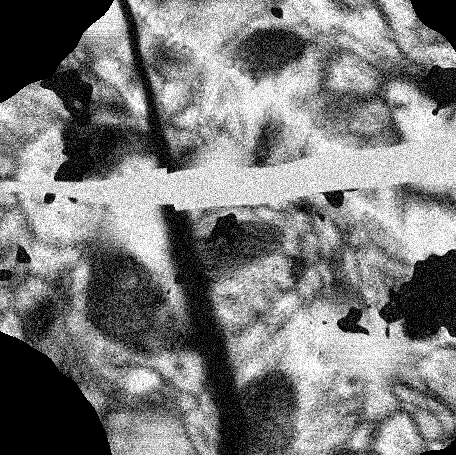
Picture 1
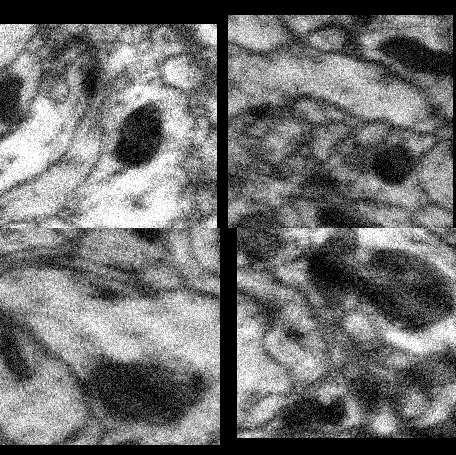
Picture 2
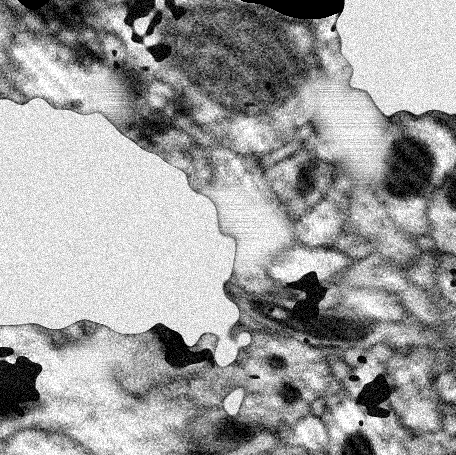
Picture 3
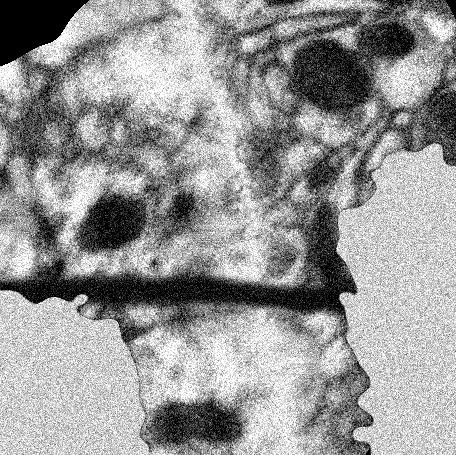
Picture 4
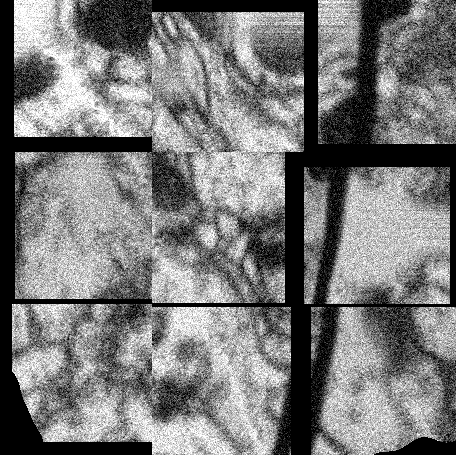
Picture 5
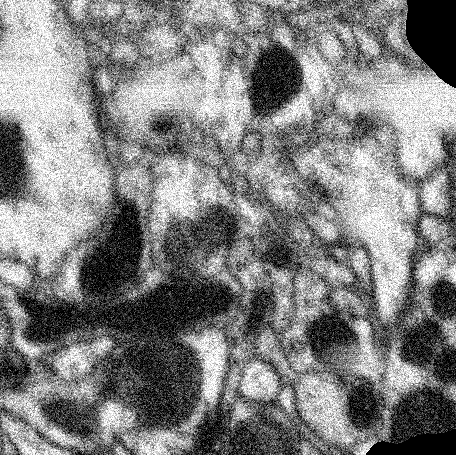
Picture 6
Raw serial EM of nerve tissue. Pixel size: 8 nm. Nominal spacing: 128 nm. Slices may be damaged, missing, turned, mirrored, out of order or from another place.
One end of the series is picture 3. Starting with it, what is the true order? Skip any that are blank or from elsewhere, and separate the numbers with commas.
3, 5, 4, 6, 2, 1

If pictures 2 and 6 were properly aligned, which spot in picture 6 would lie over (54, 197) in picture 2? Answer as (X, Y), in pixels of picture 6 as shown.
(212, 10)

